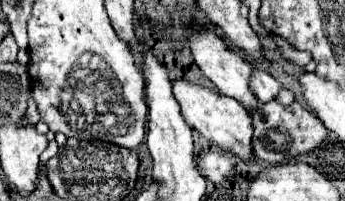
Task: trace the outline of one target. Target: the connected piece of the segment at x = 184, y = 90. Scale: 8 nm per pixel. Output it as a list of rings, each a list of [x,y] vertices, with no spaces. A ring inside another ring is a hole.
[[[176,81],[174,83],[174,97],[180,103],[182,115],[186,123],[196,129],[200,135],[204,135],[210,143],[226,151],[228,155],[238,157],[244,163],[250,163],[256,159],[254,149],[252,149],[252,133],[254,127],[250,123],[250,113],[232,97],[214,93],[210,89],[204,89],[200,85],[192,85],[186,81]]]

